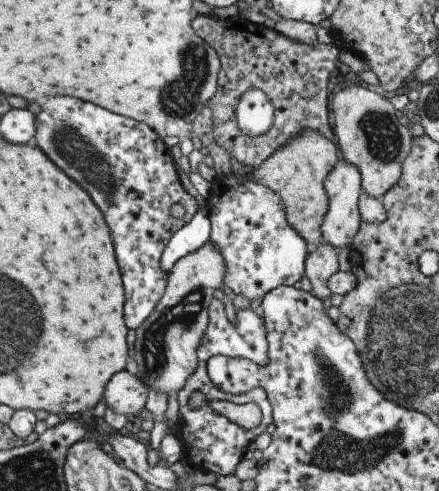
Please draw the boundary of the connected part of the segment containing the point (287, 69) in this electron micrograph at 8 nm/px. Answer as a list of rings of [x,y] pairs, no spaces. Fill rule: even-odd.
[[[194,14],[191,22],[193,32],[200,36],[217,54],[220,62],[219,72],[216,76],[215,94],[208,100],[207,104],[211,109],[212,138],[217,146],[220,146],[232,158],[236,158],[241,164],[253,169],[261,166],[277,148],[285,146],[291,138],[301,132],[301,128],[309,128],[313,132],[319,132],[329,142],[335,144],[333,139],[333,128],[329,125],[327,112],[327,84],[331,71],[335,70],[338,61],[339,49],[333,43],[319,43],[315,46],[305,46],[289,40],[286,36],[279,34],[275,30],[268,29],[261,25],[253,24],[245,20],[240,14],[225,18],[223,20],[211,14]],[[258,87],[265,93],[267,100],[274,110],[273,122],[267,132],[259,134],[252,139],[247,139],[245,134],[239,132],[235,118],[235,106],[242,92],[247,92],[249,88]]]

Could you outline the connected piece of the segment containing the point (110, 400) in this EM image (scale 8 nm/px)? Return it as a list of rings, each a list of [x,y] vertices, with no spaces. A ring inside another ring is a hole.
[[[126,370],[116,372],[103,389],[103,402],[115,414],[135,415],[144,408],[150,389],[143,380]]]

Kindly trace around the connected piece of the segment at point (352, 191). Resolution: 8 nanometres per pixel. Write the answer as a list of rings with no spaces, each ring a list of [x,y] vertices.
[[[338,157],[322,185],[328,200],[327,212],[321,221],[321,226],[319,226],[322,242],[331,244],[336,250],[349,247],[361,221],[357,210],[357,200],[360,199],[361,193],[361,172],[353,164]]]

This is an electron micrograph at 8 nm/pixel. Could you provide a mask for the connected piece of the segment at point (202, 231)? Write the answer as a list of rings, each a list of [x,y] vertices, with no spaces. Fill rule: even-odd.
[[[207,206],[198,208],[193,218],[183,224],[165,245],[162,255],[160,256],[159,266],[165,272],[165,276],[169,274],[169,270],[173,268],[173,264],[185,254],[189,254],[197,248],[201,248],[203,243],[207,242],[211,230],[209,218],[207,218]]]

